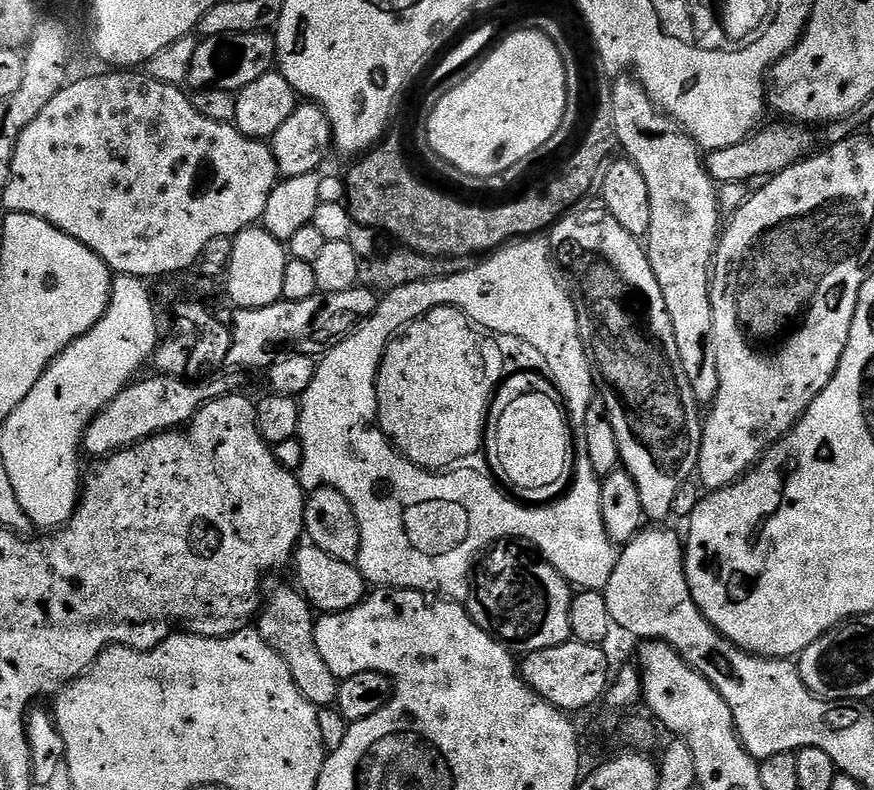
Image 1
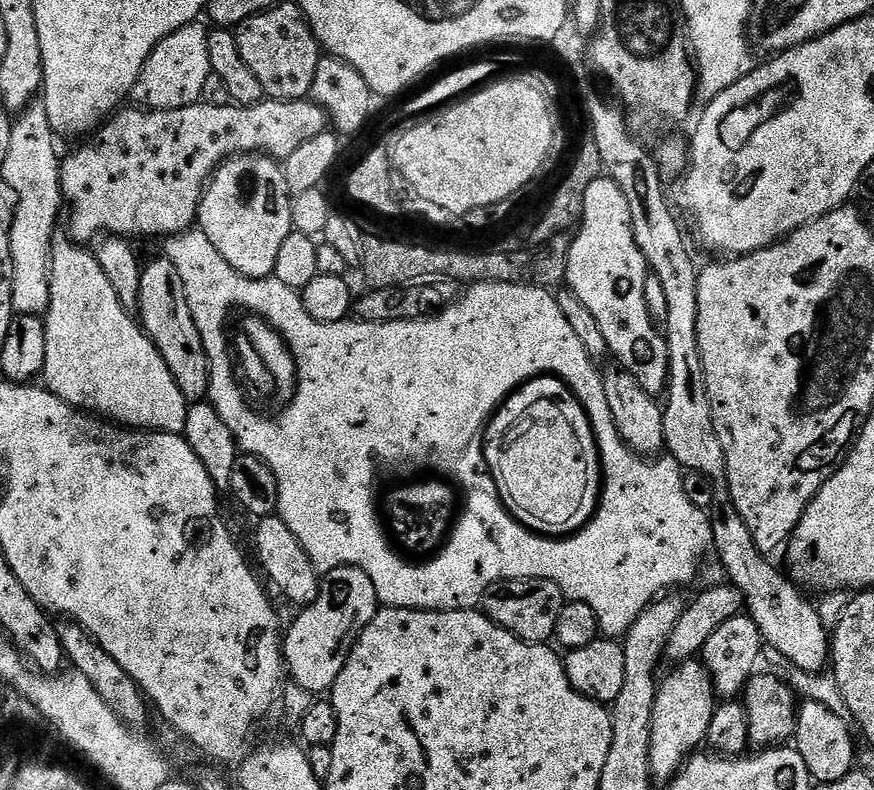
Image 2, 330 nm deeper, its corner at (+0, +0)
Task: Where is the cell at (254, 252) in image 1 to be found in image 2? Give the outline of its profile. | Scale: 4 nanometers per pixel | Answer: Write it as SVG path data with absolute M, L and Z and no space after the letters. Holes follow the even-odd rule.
M245 152L225 160L212 173L208 187L204 189L204 196L200 200L198 228L206 234L206 238L210 238L210 242L214 242L214 250L218 250L218 254L222 254L222 258L226 258L226 262L230 262L238 274L252 280L269 279L274 273L274 262L278 262L278 250L292 232L292 196L286 186L281 161L258 152Z

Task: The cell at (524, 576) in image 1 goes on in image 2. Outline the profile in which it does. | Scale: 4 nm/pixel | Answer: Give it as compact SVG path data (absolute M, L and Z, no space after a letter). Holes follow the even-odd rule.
M499 580L484 592L482 611L498 626L510 630L519 640L531 644L543 644L556 635L558 614L566 597L562 589L549 580Z

